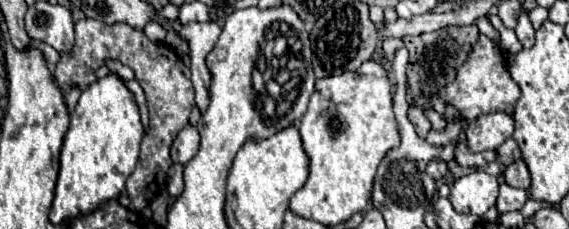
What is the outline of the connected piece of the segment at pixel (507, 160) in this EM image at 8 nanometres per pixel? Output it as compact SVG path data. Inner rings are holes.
M507 138L507 140L497 148L497 156L499 156L499 160L507 166L507 164L511 164L511 162L515 162L515 160L521 158L521 150L519 150L519 146L517 146L517 142L515 142L513 138Z

